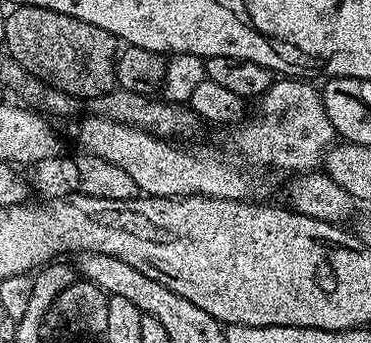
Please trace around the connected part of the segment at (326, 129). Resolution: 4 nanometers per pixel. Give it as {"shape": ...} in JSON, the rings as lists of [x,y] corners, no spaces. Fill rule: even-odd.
{"shape":[[[283,76],[272,81],[263,97],[258,99],[259,115],[255,122],[248,121],[242,127],[243,134],[237,135],[235,143],[225,150],[217,146],[212,149],[199,146],[190,154],[174,141],[158,138],[129,124],[117,124],[108,118],[90,116],[84,117],[84,122],[79,126],[79,142],[83,145],[80,147],[86,153],[101,156],[101,160],[109,160],[109,164],[117,164],[117,168],[129,172],[139,191],[149,198],[192,198],[194,194],[200,194],[203,198],[232,198],[235,202],[259,200],[271,178],[271,170],[286,176],[318,171],[329,147],[336,141],[337,135],[325,112],[322,93],[307,82],[310,81],[295,76]]]}

